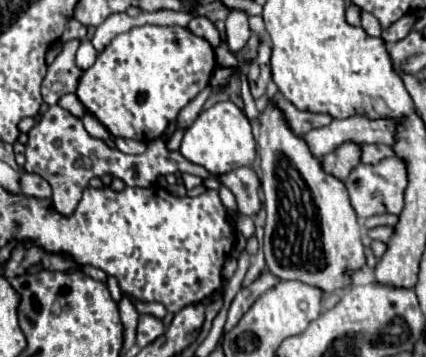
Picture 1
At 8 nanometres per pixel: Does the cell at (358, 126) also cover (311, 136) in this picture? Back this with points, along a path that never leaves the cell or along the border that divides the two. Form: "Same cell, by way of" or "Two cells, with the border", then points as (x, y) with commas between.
Same cell, by way of (335, 133)

